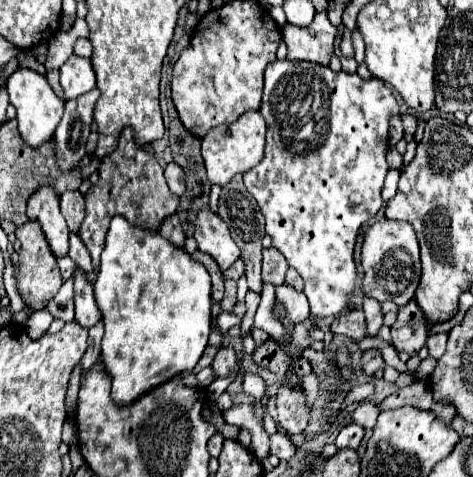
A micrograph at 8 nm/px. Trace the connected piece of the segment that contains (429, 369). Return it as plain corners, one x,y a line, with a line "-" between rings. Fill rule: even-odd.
430,356
424,359
416,370
414,381
423,381
425,377
429,376
434,371
436,364
437,360
-
428,360
430,360
430,365

